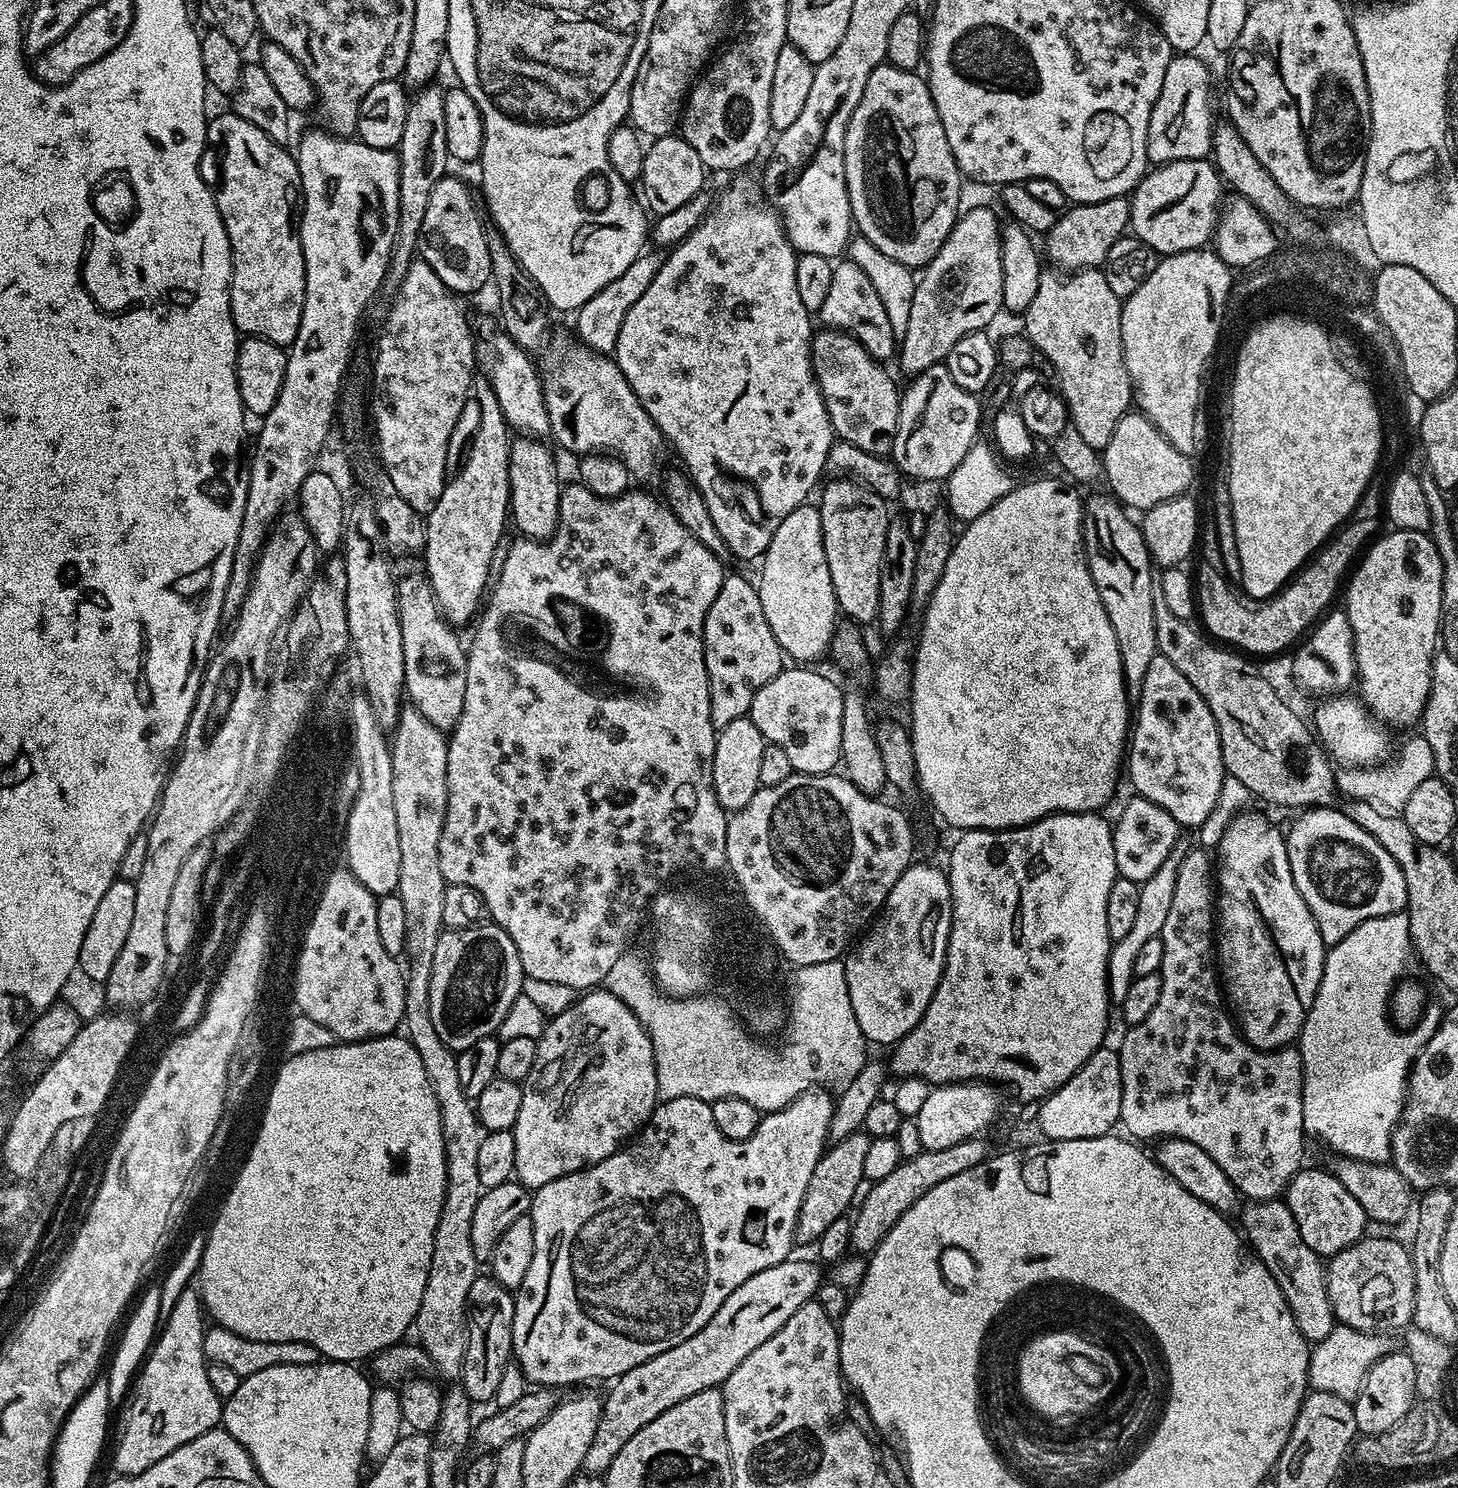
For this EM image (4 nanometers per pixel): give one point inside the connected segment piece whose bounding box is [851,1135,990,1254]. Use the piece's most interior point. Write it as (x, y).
(890, 1197)

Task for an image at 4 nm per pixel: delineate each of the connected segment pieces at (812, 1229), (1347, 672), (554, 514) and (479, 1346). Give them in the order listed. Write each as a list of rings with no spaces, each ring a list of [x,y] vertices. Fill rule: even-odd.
[[[861,1130],[835,1141],[821,1156],[818,1166],[814,1168],[814,1174],[810,1176],[810,1186],[806,1186],[806,1198],[802,1198],[802,1206],[796,1223],[797,1245],[815,1245],[826,1230],[826,1226],[830,1226],[830,1222],[841,1219],[847,1213],[844,1211],[848,1207],[849,1209],[853,1207],[861,1191],[860,1184],[865,1183],[866,1158],[870,1154],[872,1142],[873,1137]],[[852,1199],[854,1199],[853,1204]]]
[[[1342,610],[1331,612],[1329,611],[1307,633],[1306,639],[1295,649],[1295,652],[1297,651],[1296,657],[1292,660],[1292,672],[1296,675],[1297,682],[1306,691],[1313,692],[1316,698],[1327,698],[1347,693],[1351,689],[1348,687],[1351,684],[1353,687],[1356,680],[1354,634],[1350,630],[1350,620]]]
[[[521,435],[513,439],[510,450],[510,520],[521,537],[546,541],[553,536],[560,524],[560,494],[562,483],[556,473],[556,460],[545,441]]]
[[[490,1274],[477,1275],[475,1282],[470,1286],[468,1307],[471,1312],[468,1322],[468,1345],[458,1384],[464,1389],[468,1399],[473,1402],[494,1400],[503,1371],[513,1359],[512,1327],[515,1305],[515,1295],[509,1289],[502,1287]]]

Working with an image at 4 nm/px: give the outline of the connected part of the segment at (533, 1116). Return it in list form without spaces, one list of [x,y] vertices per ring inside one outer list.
[[[588,990],[583,993],[562,1014],[551,1017],[547,1021],[544,1035],[536,1041],[538,1054],[534,1058],[534,1066],[530,1070],[527,1080],[522,1087],[522,1110],[518,1110],[516,1124],[511,1131],[514,1134],[514,1176],[519,1183],[529,1190],[546,1186],[546,1182],[554,1182],[554,1178],[562,1178],[571,1172],[579,1172],[581,1168],[588,1168],[592,1164],[602,1162],[608,1156],[620,1151],[625,1142],[631,1141],[640,1129],[648,1123],[652,1112],[658,1103],[658,1078],[656,1077],[656,1063],[654,1050],[648,1037],[648,1031],[638,1022],[638,1018],[614,994],[606,990]]]

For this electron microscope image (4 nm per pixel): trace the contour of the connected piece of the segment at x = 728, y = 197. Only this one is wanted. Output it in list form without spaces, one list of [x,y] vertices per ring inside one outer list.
[[[748,184],[734,185],[717,204],[715,201],[714,207],[700,221],[700,225],[663,257],[660,269],[656,271],[654,282],[650,282],[646,294],[642,294],[642,298],[638,298],[634,306],[630,306],[630,314],[626,314],[622,330],[618,330],[614,353],[617,366],[622,370],[626,382],[630,382],[646,414],[650,414],[650,418],[658,426],[661,437],[667,443],[669,440],[673,450],[680,455],[687,475],[702,494],[706,510],[710,510],[710,518],[714,518],[714,526],[718,526],[718,534],[722,534],[726,546],[730,546],[733,557],[737,561],[740,559],[755,562],[763,557],[782,520],[796,507],[805,503],[812,487],[821,483],[820,475],[825,475],[826,458],[834,443],[830,414],[816,384],[816,376],[812,373],[813,317],[806,310],[806,306],[802,306],[802,297],[798,295],[798,282],[794,275],[798,253],[788,241],[783,219],[771,207],[759,208],[756,205],[760,196],[762,200],[761,189],[756,188],[751,188]]]

